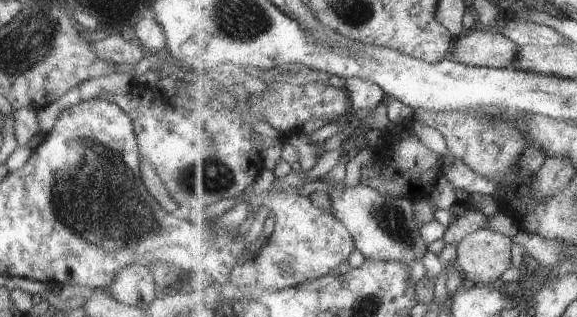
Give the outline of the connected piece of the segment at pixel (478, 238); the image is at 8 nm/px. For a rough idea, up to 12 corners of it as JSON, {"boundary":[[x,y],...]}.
{"boundary":[[482,229],[458,243],[474,283],[499,285],[512,267],[512,236]]}

